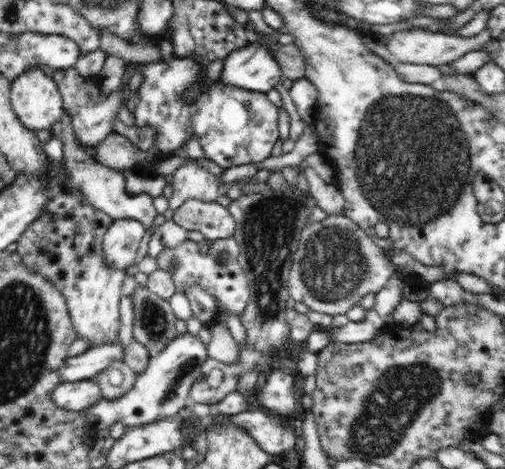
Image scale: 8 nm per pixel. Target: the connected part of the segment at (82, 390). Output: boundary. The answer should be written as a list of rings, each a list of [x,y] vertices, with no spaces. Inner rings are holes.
[[[88,379],[76,382],[59,383],[51,393],[51,400],[60,409],[83,412],[103,398],[97,380]]]

